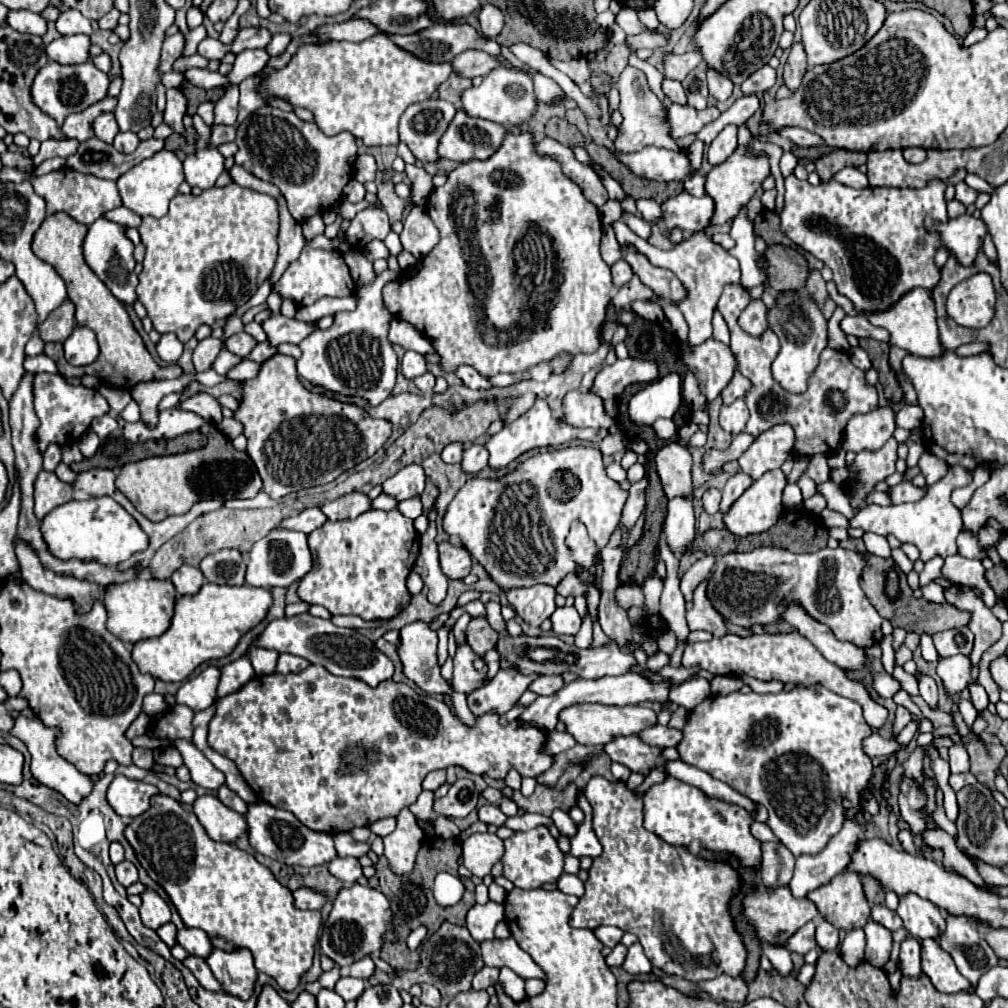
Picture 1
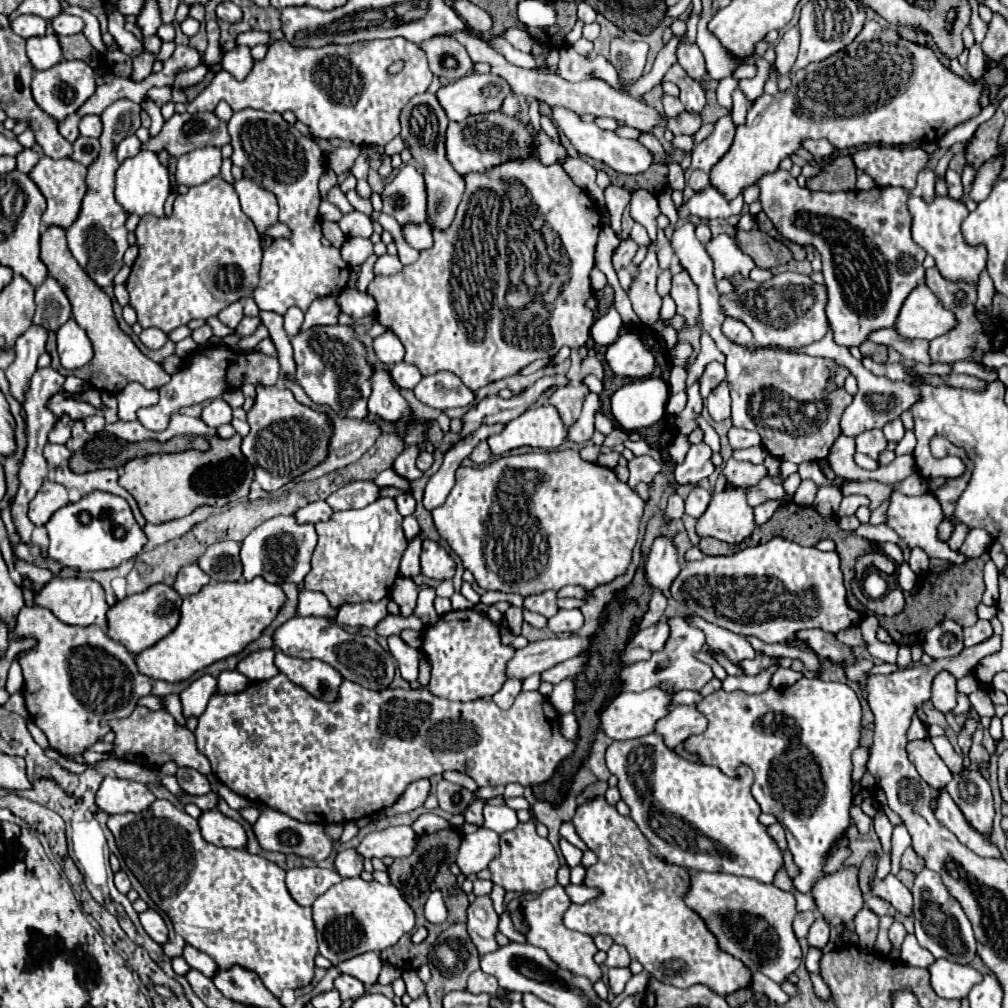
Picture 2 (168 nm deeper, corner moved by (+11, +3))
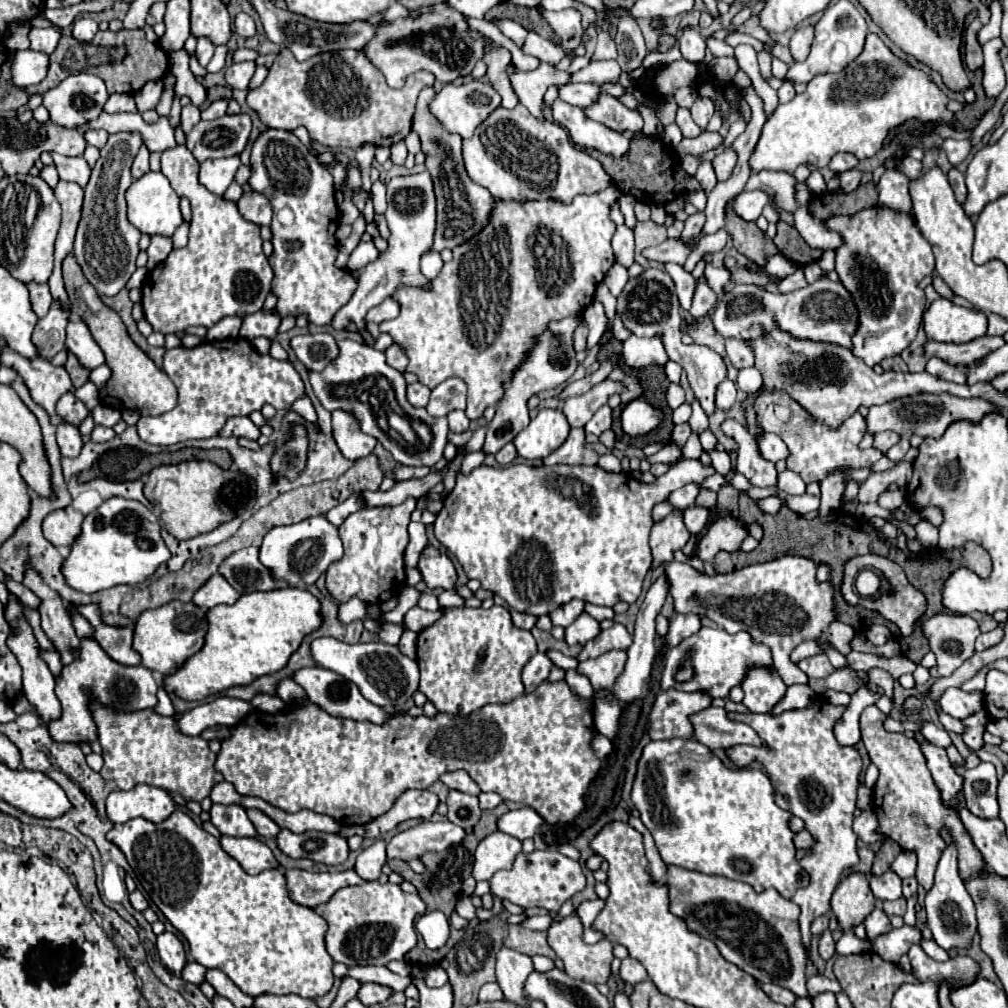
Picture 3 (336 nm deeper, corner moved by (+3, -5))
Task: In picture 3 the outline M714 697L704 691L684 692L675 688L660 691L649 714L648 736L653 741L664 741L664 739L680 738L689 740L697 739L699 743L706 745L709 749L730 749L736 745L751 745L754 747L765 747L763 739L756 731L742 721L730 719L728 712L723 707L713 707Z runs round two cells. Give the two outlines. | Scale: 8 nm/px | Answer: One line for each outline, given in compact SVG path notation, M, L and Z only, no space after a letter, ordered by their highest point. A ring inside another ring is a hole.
M675 688L660 691L649 714L648 736L653 741L694 738L690 718L708 707L714 697L704 691L684 692Z
M708 707L690 718L694 738L709 749L730 749L736 745L765 747L756 731L742 721L730 719L723 707Z

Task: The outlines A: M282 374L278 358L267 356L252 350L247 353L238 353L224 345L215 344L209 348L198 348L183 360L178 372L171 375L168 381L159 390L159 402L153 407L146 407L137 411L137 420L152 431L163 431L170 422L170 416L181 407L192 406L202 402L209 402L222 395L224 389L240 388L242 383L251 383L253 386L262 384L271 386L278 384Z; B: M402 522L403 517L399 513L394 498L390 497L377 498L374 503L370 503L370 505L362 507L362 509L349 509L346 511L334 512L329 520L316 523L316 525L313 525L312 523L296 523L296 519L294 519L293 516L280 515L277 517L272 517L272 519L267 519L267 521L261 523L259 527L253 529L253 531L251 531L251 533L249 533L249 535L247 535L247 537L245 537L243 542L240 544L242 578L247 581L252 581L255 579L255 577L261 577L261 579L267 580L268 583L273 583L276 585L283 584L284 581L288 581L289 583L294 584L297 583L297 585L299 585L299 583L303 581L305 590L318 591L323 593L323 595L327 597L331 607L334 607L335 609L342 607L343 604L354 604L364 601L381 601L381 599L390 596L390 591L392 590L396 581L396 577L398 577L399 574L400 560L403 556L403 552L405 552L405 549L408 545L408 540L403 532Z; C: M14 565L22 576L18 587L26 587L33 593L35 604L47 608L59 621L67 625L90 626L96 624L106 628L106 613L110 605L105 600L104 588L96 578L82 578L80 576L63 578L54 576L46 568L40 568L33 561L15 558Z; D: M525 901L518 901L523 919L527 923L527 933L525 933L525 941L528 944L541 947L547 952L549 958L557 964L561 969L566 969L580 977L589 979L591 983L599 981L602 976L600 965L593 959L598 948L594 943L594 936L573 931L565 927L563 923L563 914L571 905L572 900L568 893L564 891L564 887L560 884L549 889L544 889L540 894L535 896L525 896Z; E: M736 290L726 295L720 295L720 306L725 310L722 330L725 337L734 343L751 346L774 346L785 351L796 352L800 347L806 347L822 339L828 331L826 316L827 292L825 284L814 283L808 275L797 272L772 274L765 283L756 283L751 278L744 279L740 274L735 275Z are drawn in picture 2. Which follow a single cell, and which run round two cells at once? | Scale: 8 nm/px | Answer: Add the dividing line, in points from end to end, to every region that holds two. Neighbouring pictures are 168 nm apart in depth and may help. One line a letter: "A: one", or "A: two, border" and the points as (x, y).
A: one
B: two, border (314, 525), (317, 541), (309, 561), (310, 568), (303, 580)
C: two, border (53, 575), (44, 585), (37, 588), (25, 577), (22, 578)
D: one
E: two, border (726, 316), (728, 315), (741, 321), (750, 330), (754, 343)

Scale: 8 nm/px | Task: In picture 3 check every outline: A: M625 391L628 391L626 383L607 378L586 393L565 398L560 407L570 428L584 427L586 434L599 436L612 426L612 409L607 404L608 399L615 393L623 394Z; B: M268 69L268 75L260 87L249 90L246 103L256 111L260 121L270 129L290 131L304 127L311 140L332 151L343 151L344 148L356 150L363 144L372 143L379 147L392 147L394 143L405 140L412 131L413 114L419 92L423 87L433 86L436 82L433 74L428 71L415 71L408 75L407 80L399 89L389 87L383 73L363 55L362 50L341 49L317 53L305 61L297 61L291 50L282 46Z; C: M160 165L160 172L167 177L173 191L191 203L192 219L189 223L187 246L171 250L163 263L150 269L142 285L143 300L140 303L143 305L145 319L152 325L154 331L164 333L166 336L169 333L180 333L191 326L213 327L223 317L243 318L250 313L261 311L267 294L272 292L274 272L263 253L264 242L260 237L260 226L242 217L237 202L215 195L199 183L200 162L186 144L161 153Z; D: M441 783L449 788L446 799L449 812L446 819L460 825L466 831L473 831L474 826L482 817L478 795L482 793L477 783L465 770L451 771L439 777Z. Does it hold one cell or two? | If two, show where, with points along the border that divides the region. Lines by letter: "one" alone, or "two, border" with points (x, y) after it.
A: two, border (606, 404), (603, 404), (584, 426)
B: one
C: one
D: two, border (450, 790), (456, 789), (477, 796)

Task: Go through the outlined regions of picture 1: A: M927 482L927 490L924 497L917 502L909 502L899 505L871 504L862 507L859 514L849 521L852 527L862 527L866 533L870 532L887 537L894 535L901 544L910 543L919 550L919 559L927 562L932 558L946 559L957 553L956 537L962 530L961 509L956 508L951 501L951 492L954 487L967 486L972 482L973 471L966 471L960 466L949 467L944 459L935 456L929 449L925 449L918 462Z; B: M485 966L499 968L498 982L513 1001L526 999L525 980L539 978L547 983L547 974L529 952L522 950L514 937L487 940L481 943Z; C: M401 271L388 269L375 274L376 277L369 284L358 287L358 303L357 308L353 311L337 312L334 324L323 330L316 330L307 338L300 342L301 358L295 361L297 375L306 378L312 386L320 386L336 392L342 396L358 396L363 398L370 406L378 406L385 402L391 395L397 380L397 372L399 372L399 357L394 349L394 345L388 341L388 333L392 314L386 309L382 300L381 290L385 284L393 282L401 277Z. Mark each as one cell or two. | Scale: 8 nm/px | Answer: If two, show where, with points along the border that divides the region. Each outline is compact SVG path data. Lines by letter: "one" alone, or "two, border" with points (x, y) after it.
A: two, border (949, 467), (940, 479), (927, 485)
B: two, border (499, 969), (504, 965), (524, 980)
C: one

